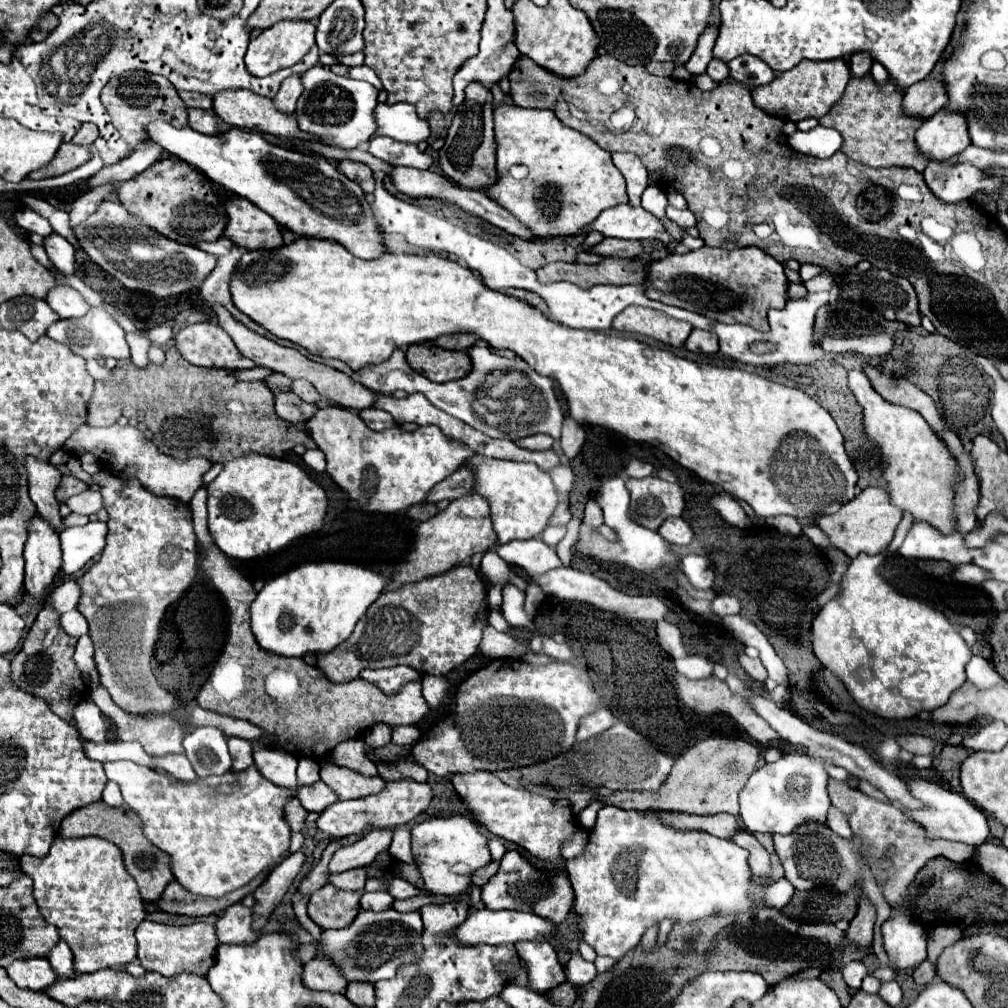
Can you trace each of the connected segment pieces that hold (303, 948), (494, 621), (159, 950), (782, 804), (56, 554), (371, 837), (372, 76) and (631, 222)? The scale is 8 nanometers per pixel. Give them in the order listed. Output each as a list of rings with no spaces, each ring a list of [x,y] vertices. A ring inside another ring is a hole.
[[[310,943],[310,945],[298,945],[298,959],[302,961],[302,963],[308,963],[308,961],[312,961],[314,959],[314,955],[316,955],[316,943]]]
[[[490,611],[490,615],[488,615],[488,623],[490,623],[494,629],[502,631],[502,633],[506,633],[506,631],[512,629],[512,627],[506,623],[506,619],[502,617],[502,613],[498,613],[498,611]]]
[[[142,921],[140,927],[136,929],[136,939],[138,939],[140,965],[148,971],[158,971],[164,977],[174,977],[182,971],[206,975],[216,961],[216,949],[218,949],[216,929],[212,923],[206,921],[196,921],[192,925],[182,925],[182,927]]]
[[[782,755],[776,763],[768,763],[752,773],[744,789],[740,791],[740,817],[750,833],[780,833],[790,835],[796,827],[816,821],[826,825],[826,813],[830,809],[828,799],[828,773],[824,765],[830,761],[810,755]]]
[[[38,515],[28,521],[28,531],[30,537],[24,547],[24,559],[26,559],[24,585],[30,597],[42,601],[60,569],[62,561],[60,539],[58,533]]]
[[[372,829],[370,833],[366,833],[354,845],[340,847],[332,855],[330,873],[340,873],[340,871],[354,869],[354,867],[370,865],[380,853],[388,851],[390,841],[392,841],[392,831],[390,829]]]
[[[360,65],[360,67],[350,67],[350,73],[348,73],[348,77],[352,77],[352,79],[362,79],[362,81],[368,81],[368,83],[372,83],[378,91],[382,91],[382,83],[380,83],[380,79],[378,79],[378,75],[374,73],[374,69],[370,69],[370,67],[366,67],[366,65]]]
[[[616,205],[604,209],[596,217],[596,221],[592,221],[592,225],[580,229],[578,237],[584,237],[588,231],[600,231],[606,237],[618,237],[618,239],[664,241],[664,245],[672,245],[672,249],[680,245],[680,241],[672,241],[672,237],[668,237],[668,231],[664,229],[658,217],[654,217],[642,207],[632,207],[632,205]]]

